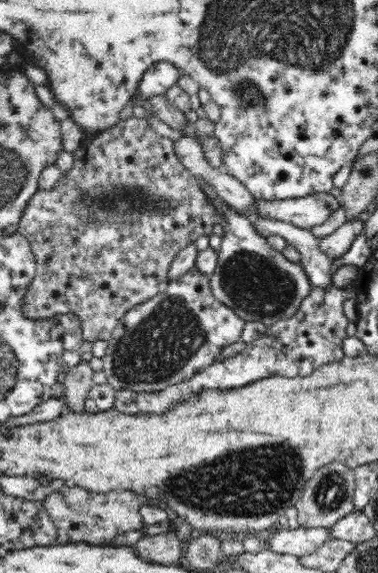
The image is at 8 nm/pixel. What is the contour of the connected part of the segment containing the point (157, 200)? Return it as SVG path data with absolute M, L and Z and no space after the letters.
M130 117L122 119L112 128L106 128L104 132L88 138L79 149L73 152L73 167L61 174L61 177L52 189L38 188L34 196L30 198L23 210L17 232L20 233L31 244L32 252L35 256L37 270L30 284L29 290L23 299L23 314L30 319L45 319L65 313L74 313L81 320L84 341L94 343L98 340L108 341L112 338L114 330L118 327L118 322L132 308L142 305L152 298L155 298L161 291L162 286L168 281L168 270L174 257L200 238L200 236L210 236L214 232L212 228L216 224L220 225L220 213L218 209L210 203L206 197L204 189L200 187L200 181L178 160L173 147L173 140L159 135L148 123L146 118Z

